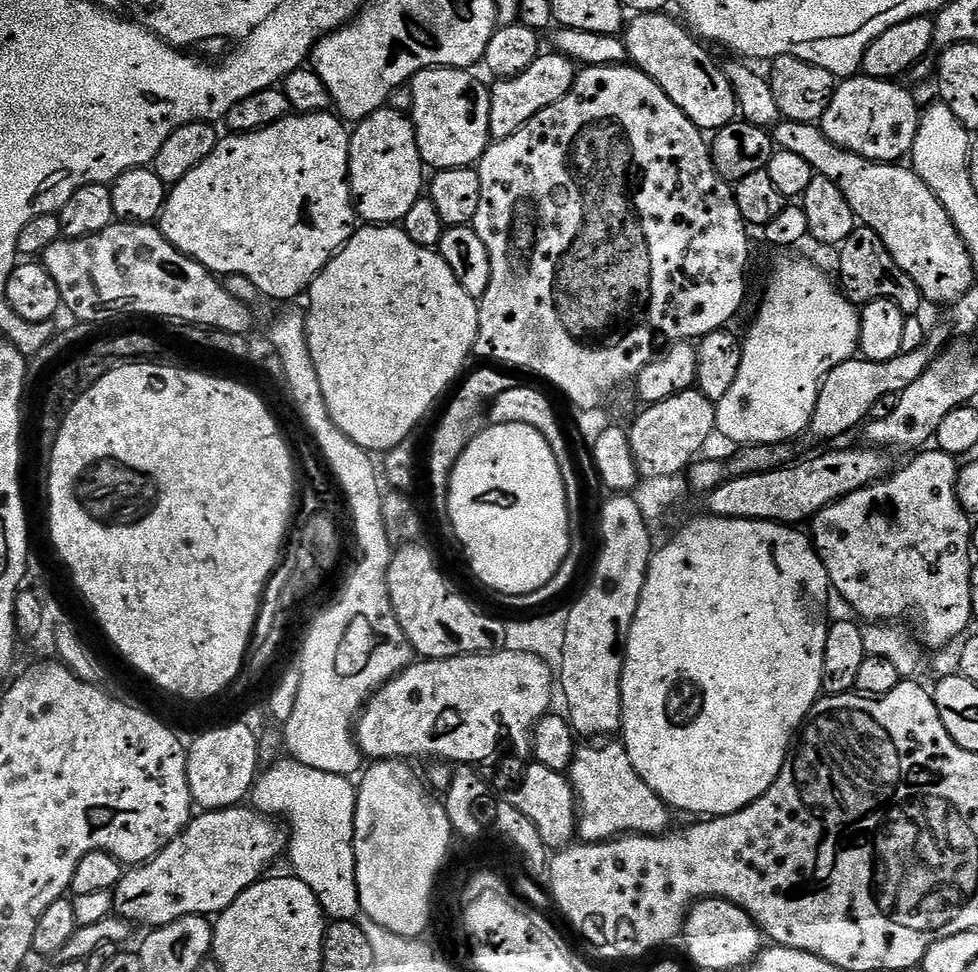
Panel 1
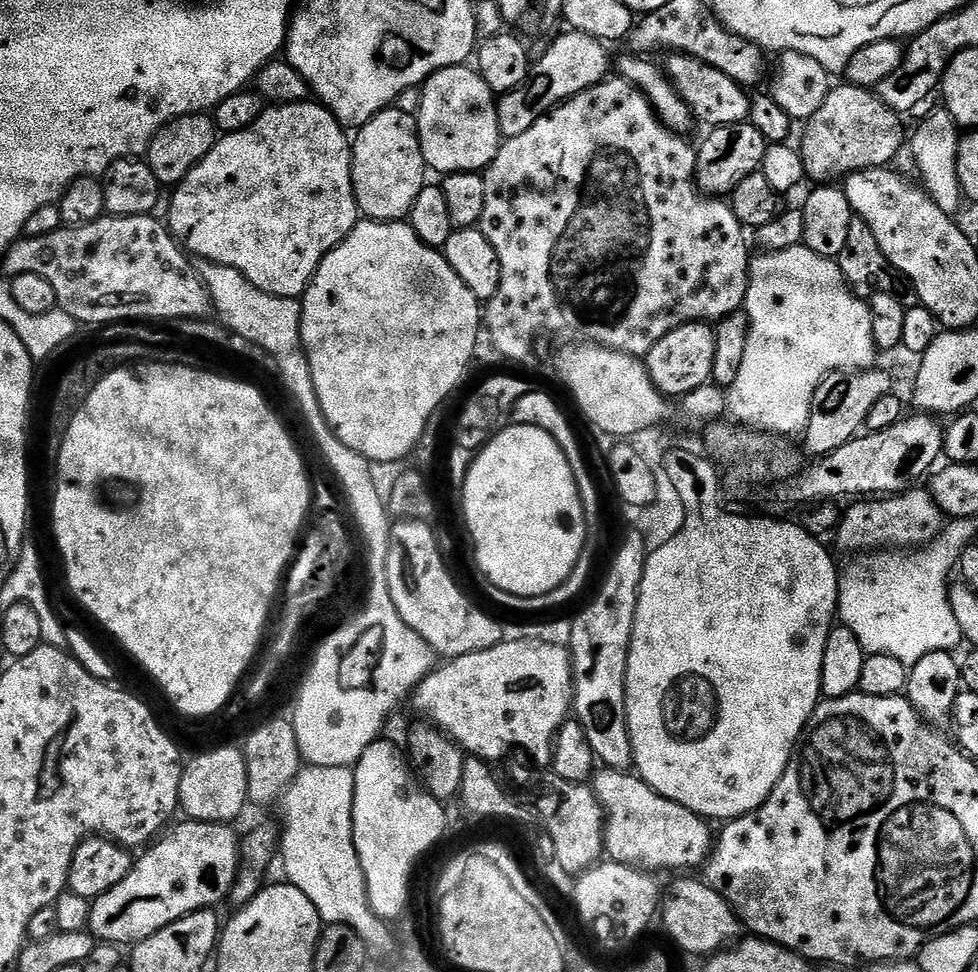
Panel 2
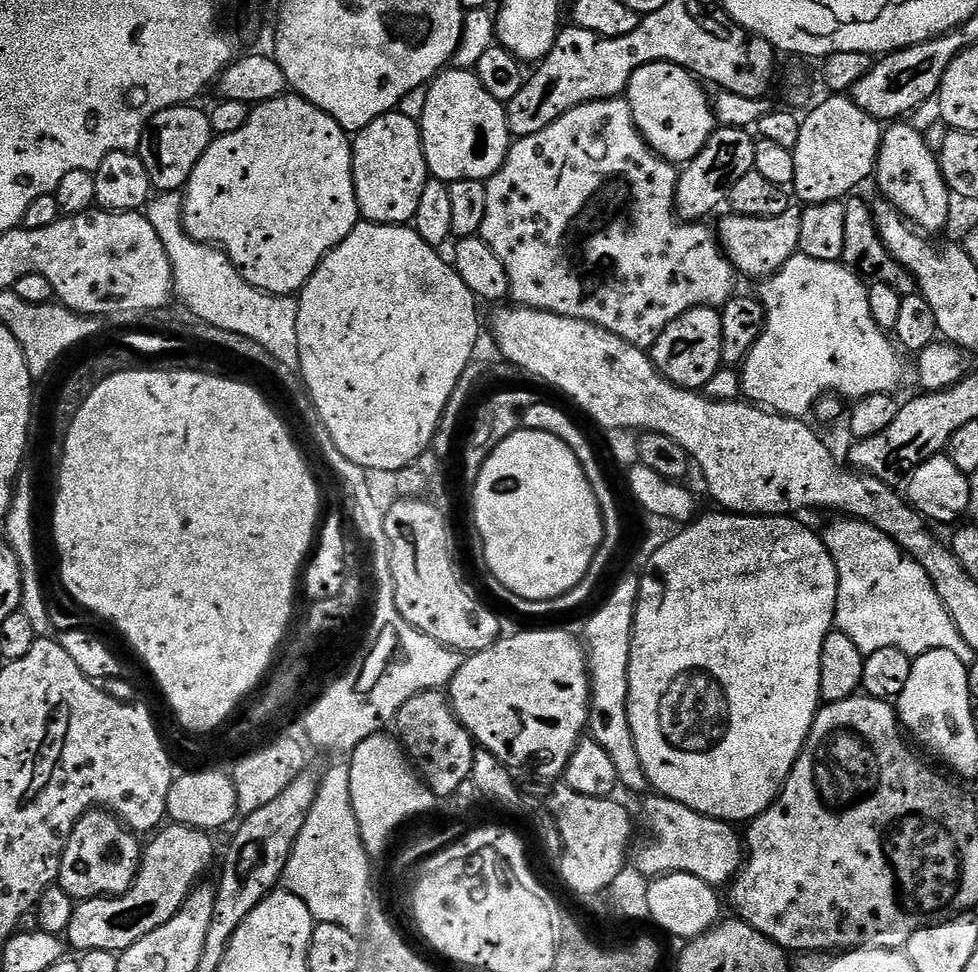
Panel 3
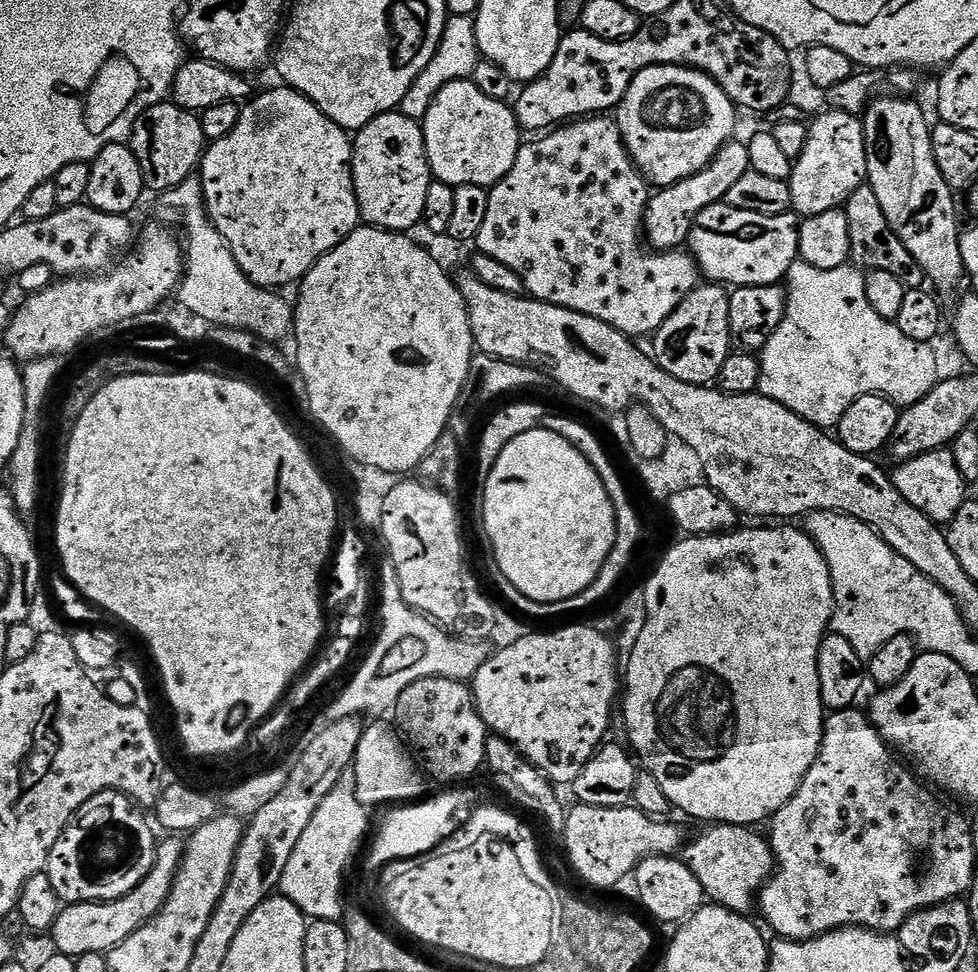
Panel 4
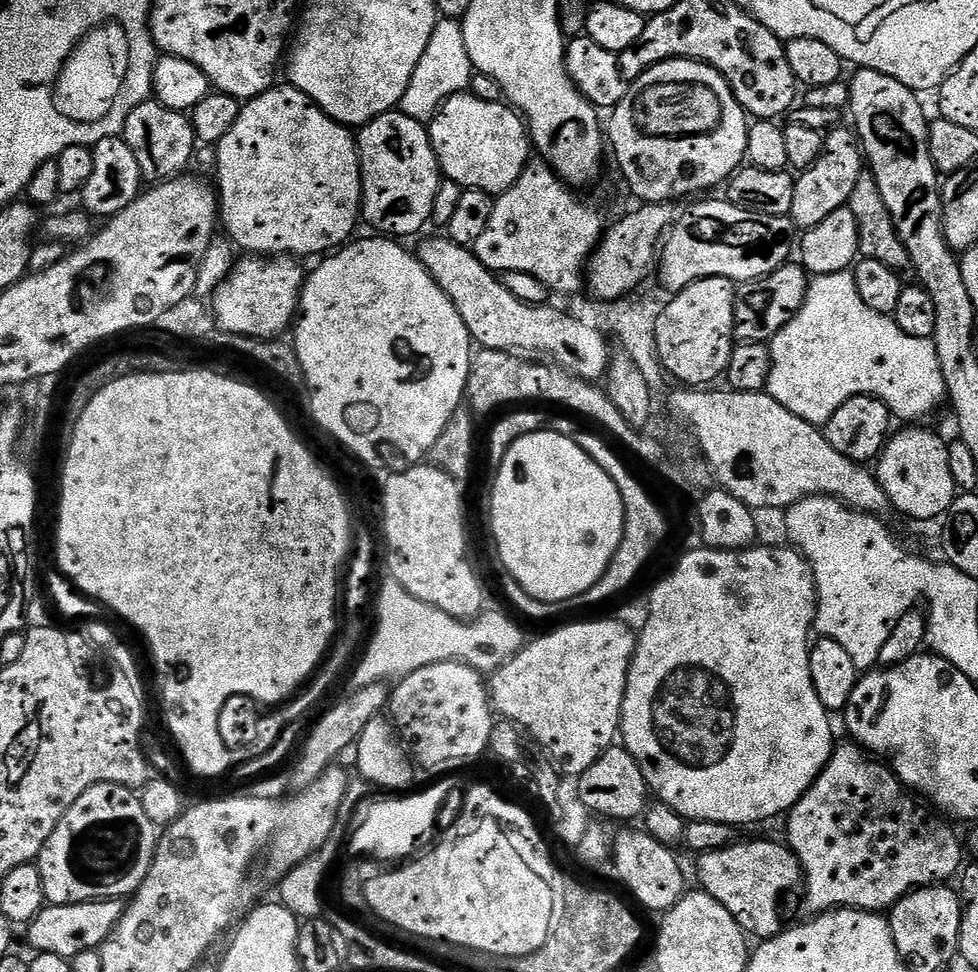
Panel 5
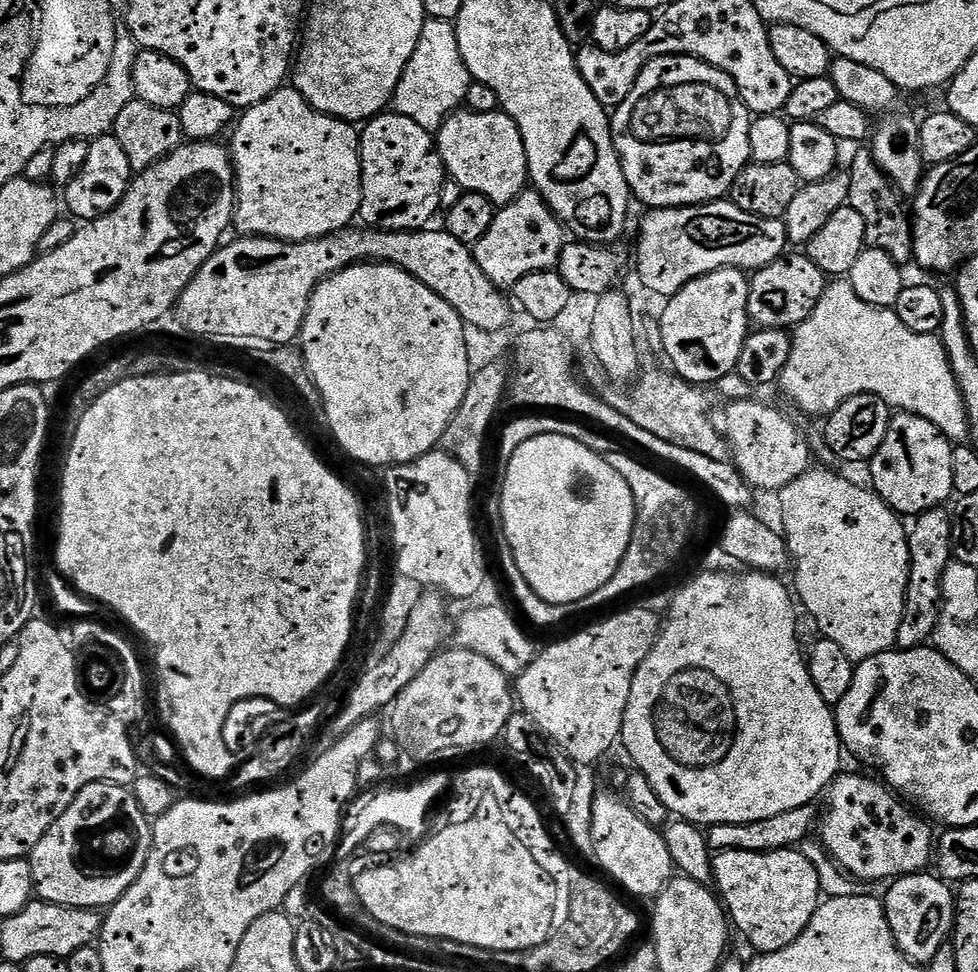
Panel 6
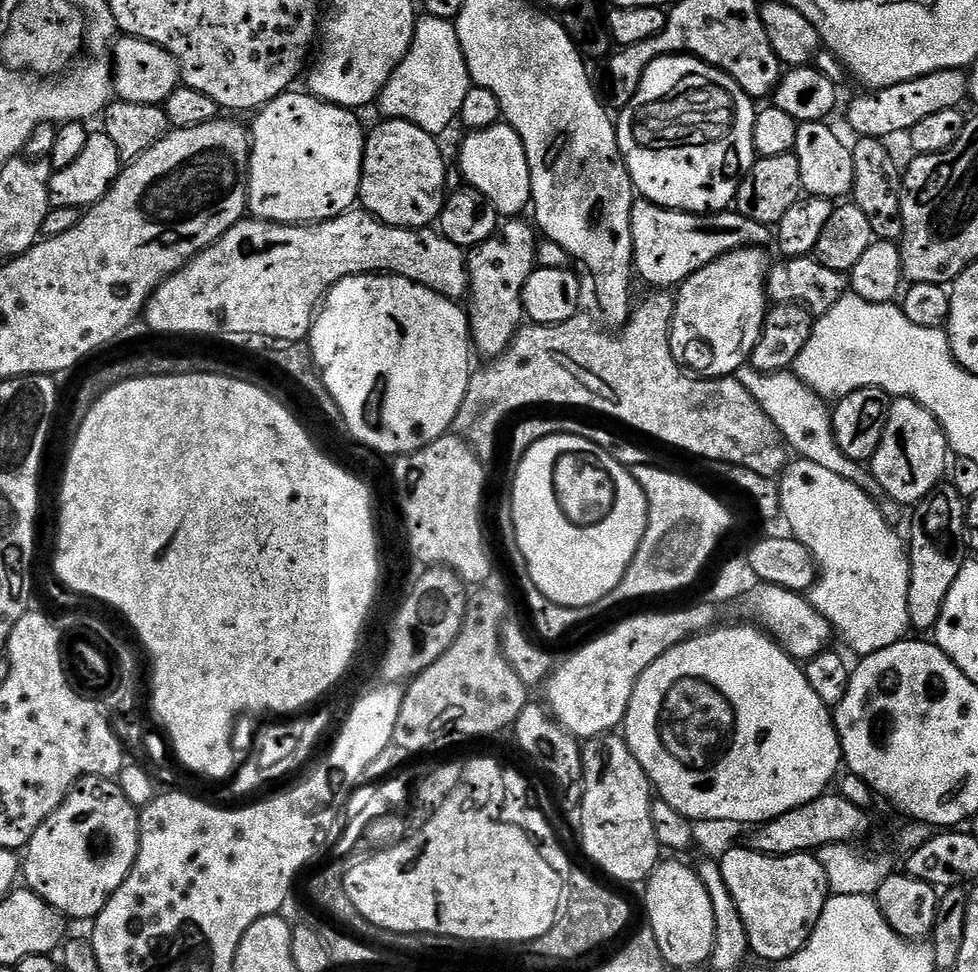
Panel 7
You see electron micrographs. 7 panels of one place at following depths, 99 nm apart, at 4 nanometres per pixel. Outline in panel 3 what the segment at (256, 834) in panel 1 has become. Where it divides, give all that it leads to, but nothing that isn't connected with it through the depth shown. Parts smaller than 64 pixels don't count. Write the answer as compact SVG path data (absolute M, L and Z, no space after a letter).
M169 823L161 827L143 849L136 880L127 892L121 892L119 896L95 896L92 900L81 900L73 907L67 943L71 947L73 944L77 953L110 950L119 954L134 946L134 942L146 938L150 930L158 930L158 926L170 922L207 874L216 856L212 839L201 828L185 824Z

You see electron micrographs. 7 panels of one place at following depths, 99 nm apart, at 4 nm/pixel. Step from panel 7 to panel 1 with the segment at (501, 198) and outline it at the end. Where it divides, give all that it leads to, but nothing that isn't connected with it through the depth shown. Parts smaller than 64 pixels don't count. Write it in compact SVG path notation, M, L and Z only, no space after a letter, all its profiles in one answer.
M427 68L410 81L412 112L420 157L429 169L471 168L490 143L490 88L462 68Z

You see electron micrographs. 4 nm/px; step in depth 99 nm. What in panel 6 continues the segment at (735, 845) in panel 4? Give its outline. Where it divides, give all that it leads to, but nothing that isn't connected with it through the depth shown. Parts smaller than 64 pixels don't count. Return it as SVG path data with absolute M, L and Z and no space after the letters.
M783 848L777 852L747 852L746 850L726 850L725 852L715 853L712 861L712 879L714 881L715 891L718 893L719 899L722 901L727 915L730 917L731 923L753 944L757 949L757 953L777 952L786 946L790 946L790 942L794 942L802 934L802 930L806 930L806 926L810 926L810 918L814 918L816 911L820 909L822 903L822 895L820 896L820 872L812 865L812 860L808 856L803 856L800 850L796 848Z

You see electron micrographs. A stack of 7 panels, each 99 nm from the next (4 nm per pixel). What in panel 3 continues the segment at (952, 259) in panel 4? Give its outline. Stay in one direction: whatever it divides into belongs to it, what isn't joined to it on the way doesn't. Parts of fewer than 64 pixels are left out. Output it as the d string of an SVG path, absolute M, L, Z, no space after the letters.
M892 122L883 129L880 138L880 153L876 159L874 184L880 187L880 192L884 195L881 197L887 203L893 204L909 224L925 234L943 233L947 226L951 192L940 169L937 153L928 145L925 133L904 123L908 122Z

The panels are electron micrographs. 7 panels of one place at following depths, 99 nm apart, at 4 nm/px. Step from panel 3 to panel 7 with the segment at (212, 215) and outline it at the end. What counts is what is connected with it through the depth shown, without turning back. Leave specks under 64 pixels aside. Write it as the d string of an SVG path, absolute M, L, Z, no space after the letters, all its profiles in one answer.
M289 90L274 98L255 113L256 121L250 124L250 151L248 154L248 207L247 211L257 220L268 220L272 224L321 224L324 220L333 220L349 211L357 203L360 195L360 179L362 178L362 162L364 161L364 141L366 128L360 125L355 111L350 108L340 108L336 104L328 104L319 100L307 91Z

